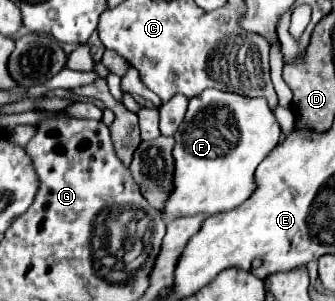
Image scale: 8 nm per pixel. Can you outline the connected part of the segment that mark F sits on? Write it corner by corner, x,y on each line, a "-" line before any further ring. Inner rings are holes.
205,90
201,96
195,96
189,102
189,110
185,120
181,122
179,130
175,132
175,190
171,192
165,212
171,216
193,216
193,214
219,214
225,210
233,210
241,202
245,202
255,186
255,170
261,164
261,160
279,144
281,140
281,126
269,110
269,104
265,98
245,98
241,94
231,92
219,92
219,90
-
213,104
223,104
223,112
227,114
227,124
223,124
223,118
201,118

